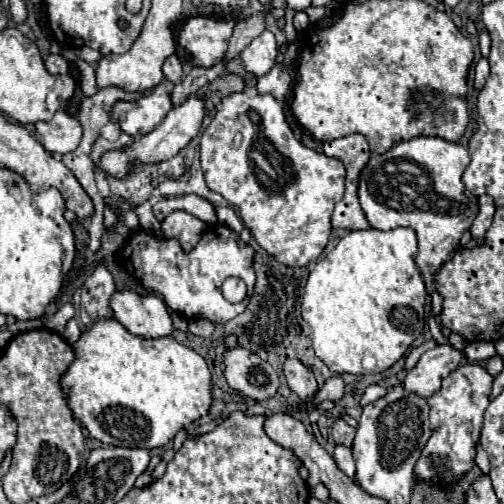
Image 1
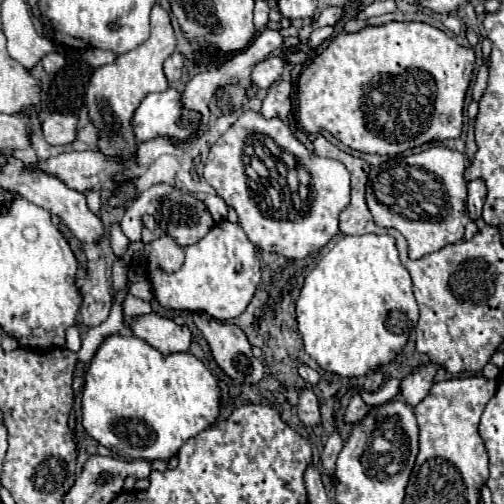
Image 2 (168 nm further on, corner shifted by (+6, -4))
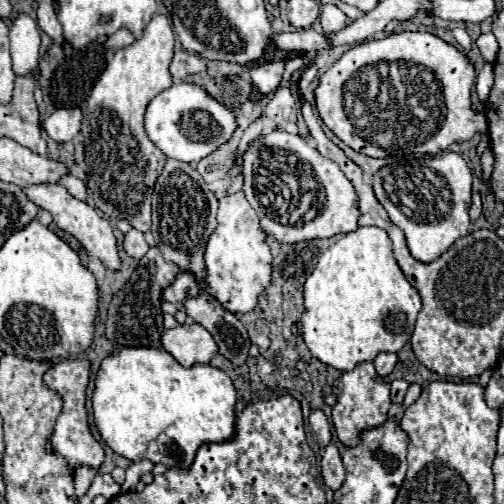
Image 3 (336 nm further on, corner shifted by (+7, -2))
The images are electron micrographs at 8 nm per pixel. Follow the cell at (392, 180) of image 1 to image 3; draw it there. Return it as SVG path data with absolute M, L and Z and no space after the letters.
M444 153L436 157L424 157L424 165L400 161L386 165L374 175L376 199L384 205L394 225L398 225L408 241L408 249L414 259L430 263L448 251L456 239L470 233L470 189L472 171L458 153Z

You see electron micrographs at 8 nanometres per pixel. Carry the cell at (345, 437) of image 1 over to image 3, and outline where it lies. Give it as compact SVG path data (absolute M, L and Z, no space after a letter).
M332 443L324 449L324 455L322 455L322 477L332 491L338 491L344 483L344 465L336 445Z

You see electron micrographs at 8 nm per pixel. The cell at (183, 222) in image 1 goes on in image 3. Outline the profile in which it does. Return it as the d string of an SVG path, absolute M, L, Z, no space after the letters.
M152 247L136 263L136 269L132 271L124 289L120 289L108 305L106 337L114 341L116 347L162 347L162 291L174 283L178 273L180 269L172 267L172 263L166 263L156 247Z

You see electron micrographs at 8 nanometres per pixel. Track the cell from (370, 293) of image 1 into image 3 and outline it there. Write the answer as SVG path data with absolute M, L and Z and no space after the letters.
M360 227L358 231L336 239L322 253L316 269L304 283L304 307L302 337L310 353L334 369L352 371L364 361L374 361L382 351L400 351L412 337L422 301L418 291L408 283L408 279L404 279L404 273L392 255L392 241L388 233L380 227Z

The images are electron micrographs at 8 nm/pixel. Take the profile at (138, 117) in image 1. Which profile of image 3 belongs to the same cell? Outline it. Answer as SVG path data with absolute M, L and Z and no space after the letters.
M174 83L156 95L146 109L146 133L150 141L168 157L186 163L198 163L214 153L220 145L230 141L236 127L234 113L218 103L206 89L194 83Z

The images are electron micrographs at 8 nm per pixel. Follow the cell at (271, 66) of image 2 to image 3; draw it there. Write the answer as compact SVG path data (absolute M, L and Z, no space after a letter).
M270 61L270 63L262 63L258 67L252 69L252 83L264 93L274 93L280 87L282 81L282 73L284 73L284 61Z

